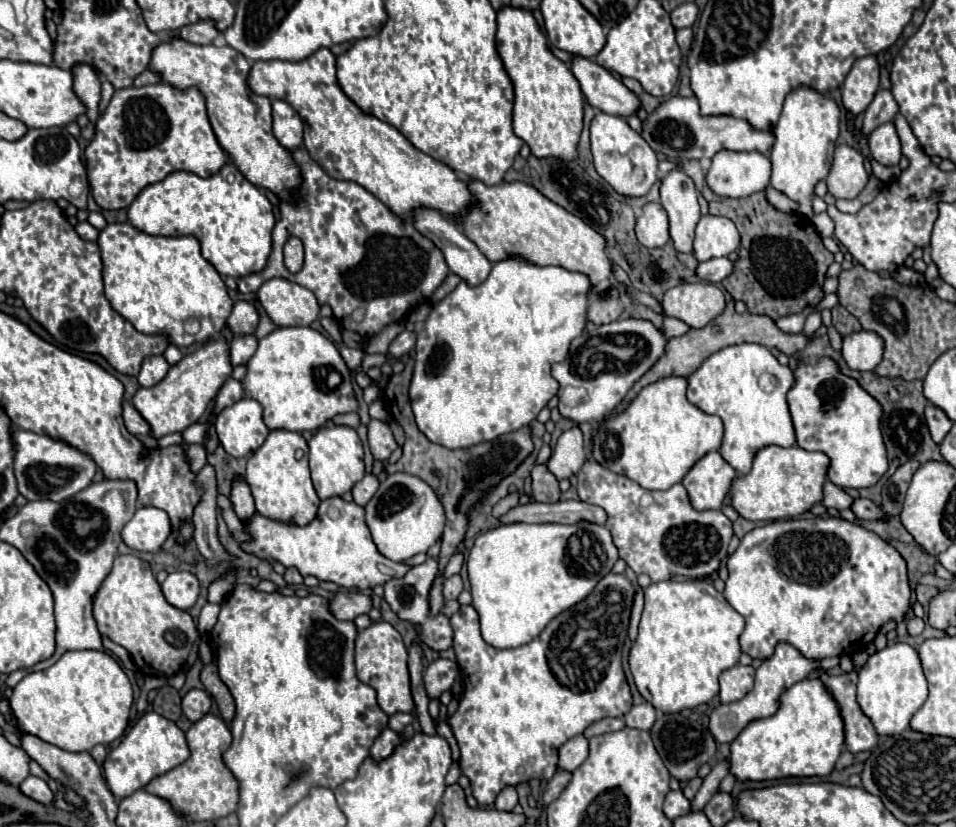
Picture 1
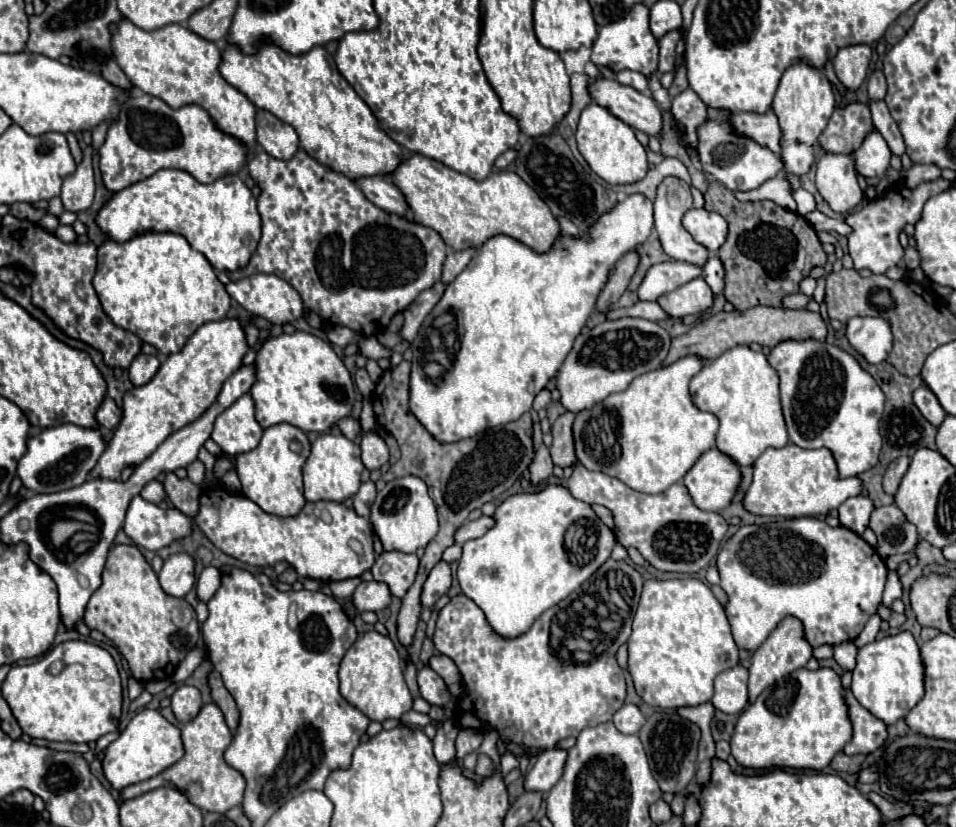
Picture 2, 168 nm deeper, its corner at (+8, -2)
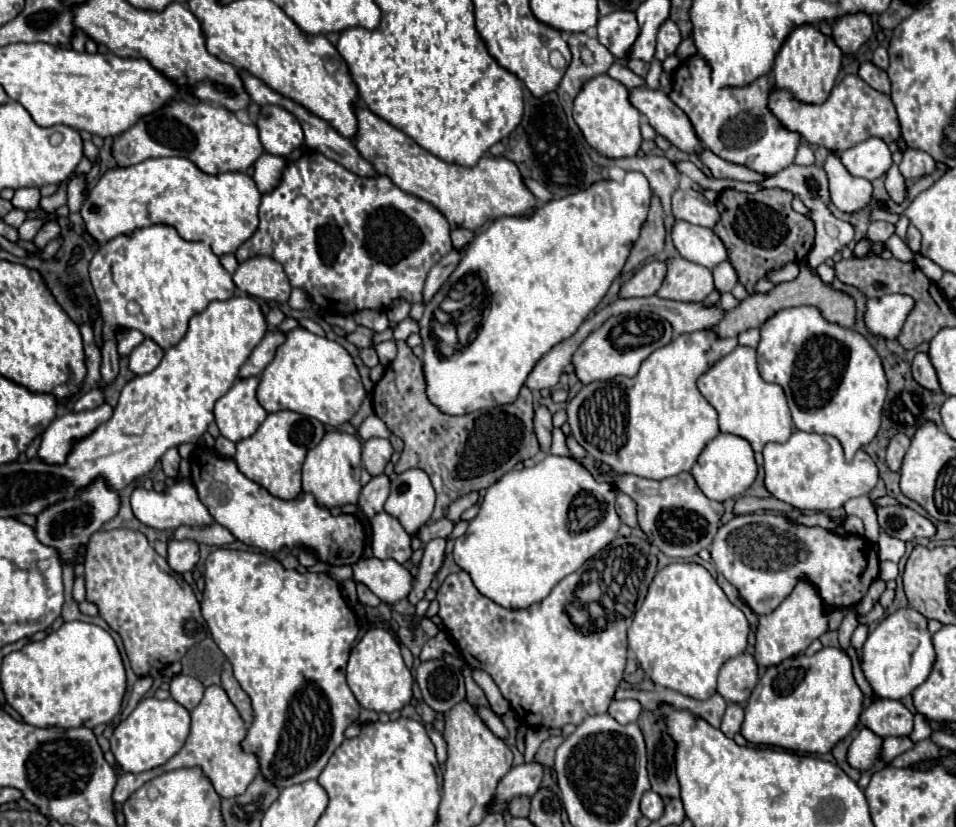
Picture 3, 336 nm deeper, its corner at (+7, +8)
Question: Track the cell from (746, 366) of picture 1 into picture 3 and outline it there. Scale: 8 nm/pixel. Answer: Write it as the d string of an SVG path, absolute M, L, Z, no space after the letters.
M738 346L734 352L718 360L706 374L698 378L698 390L714 406L720 420L720 432L746 438L754 452L762 452L768 442L786 442L792 434L792 416L784 390L778 384L762 380L756 368L756 350Z

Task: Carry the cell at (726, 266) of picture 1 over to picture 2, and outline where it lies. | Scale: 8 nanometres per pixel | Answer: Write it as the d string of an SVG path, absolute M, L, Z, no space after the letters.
M689 262L655 264L643 278L643 284L639 286L639 300L657 300L661 294L667 294L701 276L703 268Z

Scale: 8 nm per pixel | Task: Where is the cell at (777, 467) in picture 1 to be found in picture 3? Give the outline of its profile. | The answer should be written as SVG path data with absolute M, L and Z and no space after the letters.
M794 432L784 444L768 444L764 448L764 472L766 488L782 502L796 506L798 510L832 512L842 508L850 498L870 494L878 484L878 466L864 450L848 462L844 458L842 444L834 436L820 436L808 432Z

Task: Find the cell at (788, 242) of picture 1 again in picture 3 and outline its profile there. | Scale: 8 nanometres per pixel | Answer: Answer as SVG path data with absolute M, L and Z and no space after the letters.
M770 188L758 190L756 194L722 190L716 200L720 220L712 230L728 248L730 264L736 268L740 282L750 294L754 294L754 284L762 280L770 268L802 260L802 256L806 256L814 244L812 220L792 210L792 198L794 196L788 190Z

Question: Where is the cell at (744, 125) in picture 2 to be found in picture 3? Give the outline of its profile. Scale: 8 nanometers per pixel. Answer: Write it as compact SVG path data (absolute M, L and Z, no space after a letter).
M848 74L844 76L830 92L826 102L822 104L804 104L796 100L788 90L774 90L770 94L770 108L774 116L794 132L800 132L800 136L810 142L828 148L830 152L844 152L870 136L876 136L884 140L886 144L896 142L898 150L906 150L906 142L900 132L900 122L896 116L896 108L892 104L892 98L888 94L882 94L874 88L870 88L860 76Z

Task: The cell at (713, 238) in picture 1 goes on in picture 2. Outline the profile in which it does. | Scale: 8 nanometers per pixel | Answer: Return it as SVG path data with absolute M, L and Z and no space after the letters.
M691 208L683 216L683 226L693 236L693 240L703 244L709 252L717 252L725 244L727 222L717 212L707 212L705 208Z

